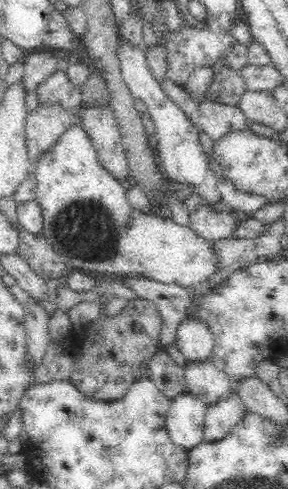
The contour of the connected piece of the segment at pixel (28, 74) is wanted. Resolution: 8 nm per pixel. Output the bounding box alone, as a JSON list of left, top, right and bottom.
[20,52,57,95]

